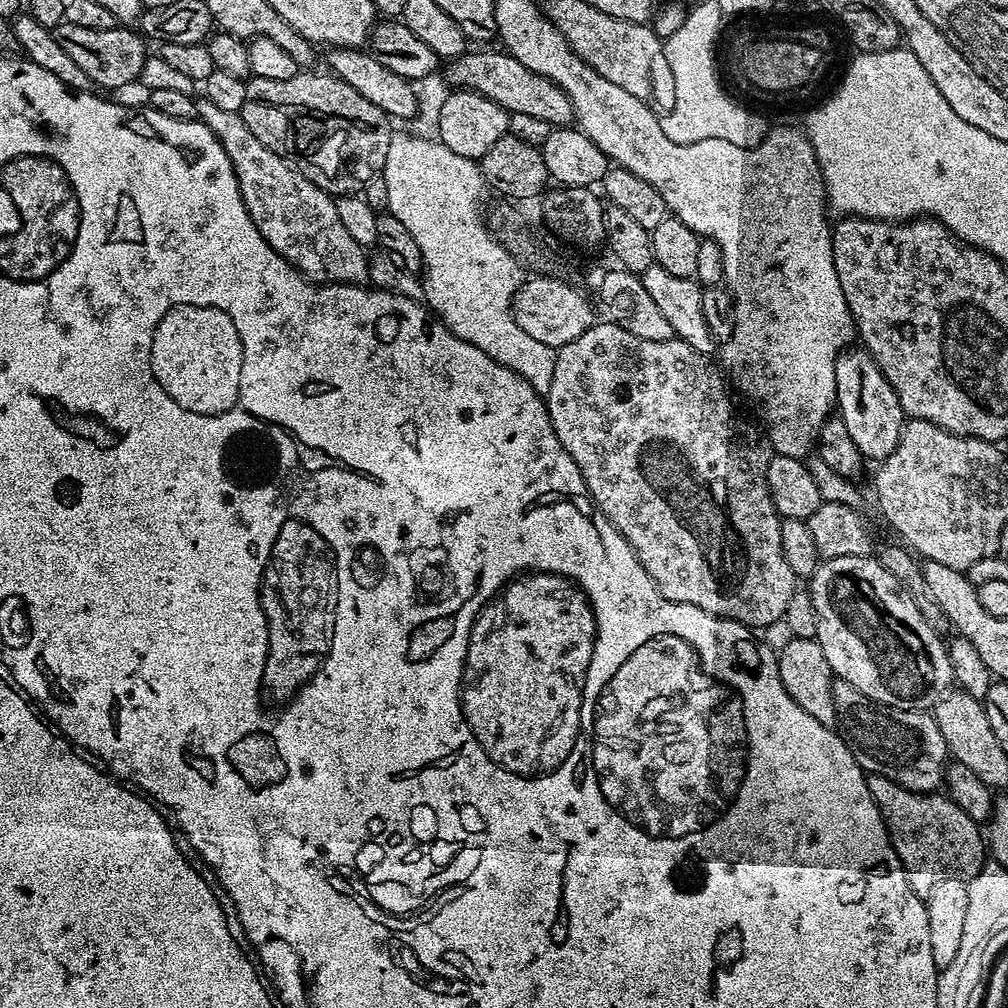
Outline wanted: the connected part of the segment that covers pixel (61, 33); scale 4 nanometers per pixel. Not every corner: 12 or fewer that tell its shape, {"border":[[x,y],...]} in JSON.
{"border":[[62,23],[56,40],[97,84],[135,81],[145,37]]}

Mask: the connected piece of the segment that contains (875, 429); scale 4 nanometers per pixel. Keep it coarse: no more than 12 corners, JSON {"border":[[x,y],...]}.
{"border":[[867,350],[836,359],[842,432],[865,461],[894,454],[906,417]]}

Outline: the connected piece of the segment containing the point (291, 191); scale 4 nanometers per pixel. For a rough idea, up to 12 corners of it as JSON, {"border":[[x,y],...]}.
{"border":[[196,100],[262,238],[313,284],[360,286],[336,200]]}

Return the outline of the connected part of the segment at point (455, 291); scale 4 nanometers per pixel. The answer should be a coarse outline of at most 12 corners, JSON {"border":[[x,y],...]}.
{"border":[[393,135],[389,211],[432,267],[427,303],[539,396],[556,352],[512,312],[522,283],[441,149]]}

